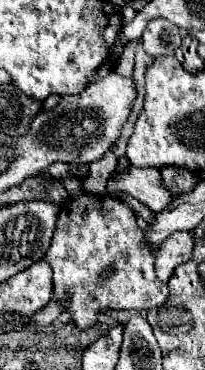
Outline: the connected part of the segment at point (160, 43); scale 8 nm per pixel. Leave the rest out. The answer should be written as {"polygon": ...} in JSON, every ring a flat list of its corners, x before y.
{"polygon":[[157,18,151,20,143,32,143,48,149,56,157,58,163,54,175,54,175,50,181,46,179,28,171,24,169,20]]}

